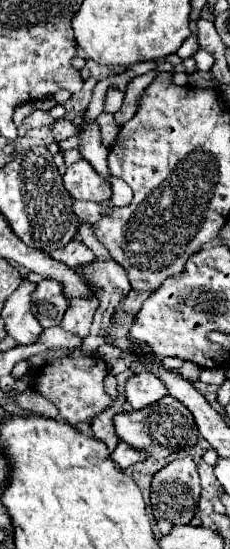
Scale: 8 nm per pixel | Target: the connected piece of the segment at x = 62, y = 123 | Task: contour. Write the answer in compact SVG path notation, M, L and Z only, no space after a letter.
M56 119L54 125L52 125L52 135L56 141L62 141L62 139L68 139L72 135L78 133L78 127L74 127L68 119Z

